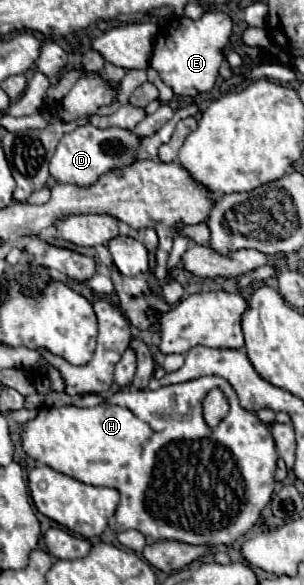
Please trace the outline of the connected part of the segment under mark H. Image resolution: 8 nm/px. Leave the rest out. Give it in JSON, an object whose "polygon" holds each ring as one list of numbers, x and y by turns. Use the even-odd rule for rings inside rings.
{"polygon":[[204,376,154,391,126,388,116,392,110,402,102,402,92,408,40,408,38,416,26,424,26,432,22,434,24,452,36,462,84,484,116,488,120,492,116,530,138,530,144,534,146,544,160,540,212,546,232,544,254,528,276,486,276,446,270,430,258,420,256,414,238,404,236,392,224,378],[212,388,222,388,230,402,228,416,214,430,208,428,202,418,202,398]]}

